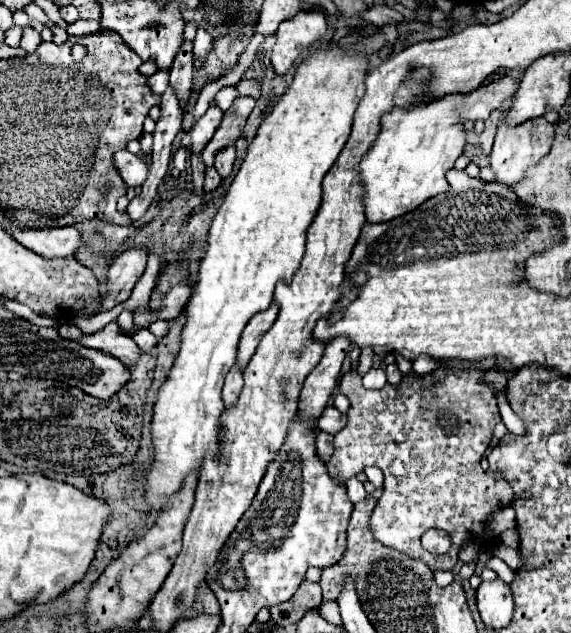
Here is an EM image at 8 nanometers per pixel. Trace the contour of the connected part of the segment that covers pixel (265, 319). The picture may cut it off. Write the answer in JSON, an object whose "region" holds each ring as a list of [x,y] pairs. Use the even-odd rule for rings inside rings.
{"region":[[[272,302],[266,312],[260,312],[258,316],[254,316],[248,322],[248,326],[244,328],[244,332],[240,336],[240,344],[238,344],[238,358],[236,358],[238,368],[246,368],[246,364],[250,362],[250,356],[256,352],[258,340],[264,336],[264,332],[270,328],[270,324],[274,324],[276,316],[278,316],[278,306]]]}

